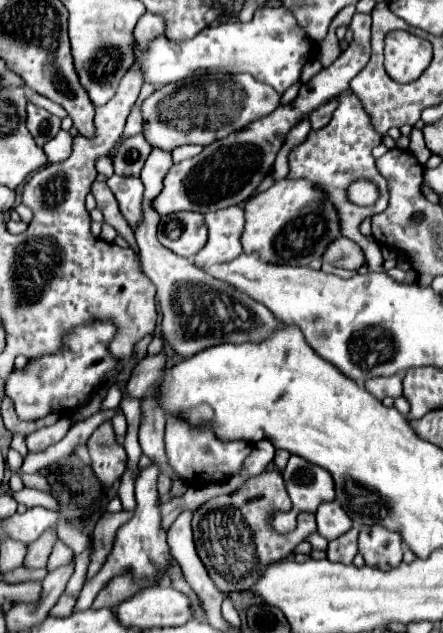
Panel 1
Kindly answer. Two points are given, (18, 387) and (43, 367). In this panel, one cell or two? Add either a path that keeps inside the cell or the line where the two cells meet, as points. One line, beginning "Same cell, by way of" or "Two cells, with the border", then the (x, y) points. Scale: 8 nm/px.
Same cell, by way of (31, 375)

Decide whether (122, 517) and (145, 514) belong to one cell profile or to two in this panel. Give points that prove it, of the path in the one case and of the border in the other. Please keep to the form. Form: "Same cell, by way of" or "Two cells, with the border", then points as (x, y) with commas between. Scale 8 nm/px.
Two cells, with the border (87, 578), (95, 576), (100, 571), (108, 554), (112, 551), (113, 541), (118, 530), (131, 520), (133, 511)

